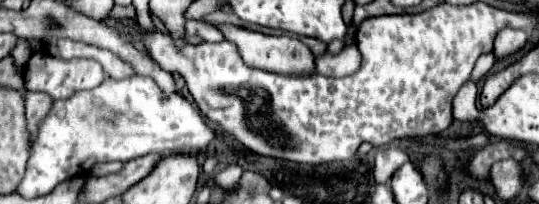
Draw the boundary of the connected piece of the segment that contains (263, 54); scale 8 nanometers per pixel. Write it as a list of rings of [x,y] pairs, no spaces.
[[[214,24],[228,42],[234,42],[234,46],[238,48],[242,60],[246,60],[246,64],[254,66],[254,68],[262,68],[266,72],[278,72],[278,74],[288,74],[288,76],[300,76],[302,72],[316,72],[316,64],[314,64],[314,54],[310,52],[310,48],[306,44],[302,44],[298,38],[290,38],[290,36],[268,36],[268,34],[260,34],[260,32],[252,32],[234,24]]]

